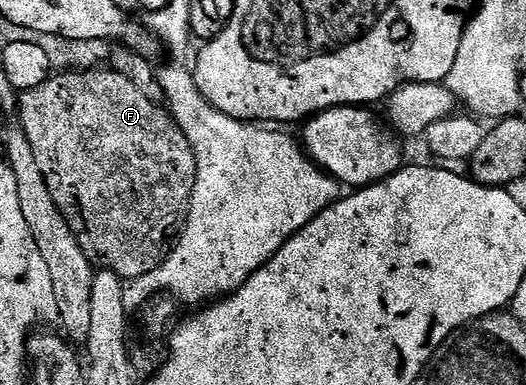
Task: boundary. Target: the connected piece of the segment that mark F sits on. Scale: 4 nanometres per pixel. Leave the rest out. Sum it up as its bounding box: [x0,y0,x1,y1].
[16,68,196,280]

